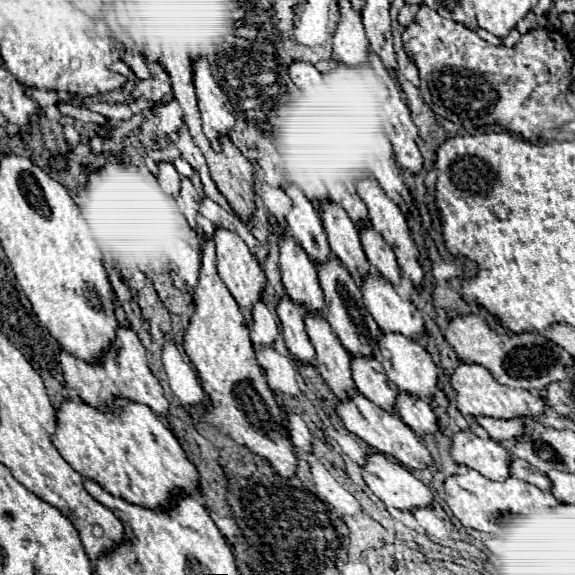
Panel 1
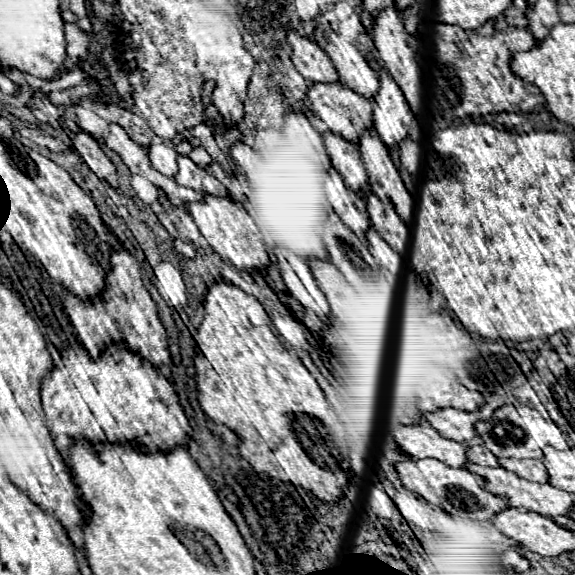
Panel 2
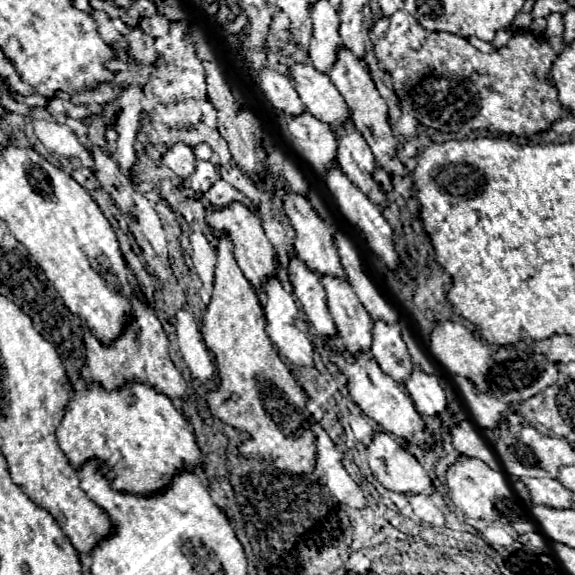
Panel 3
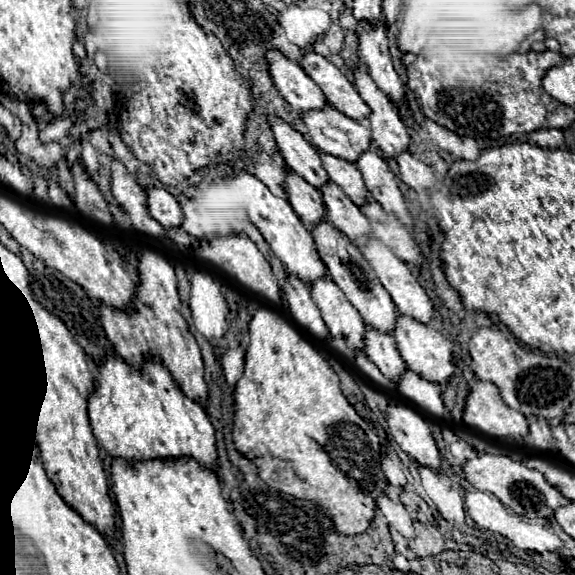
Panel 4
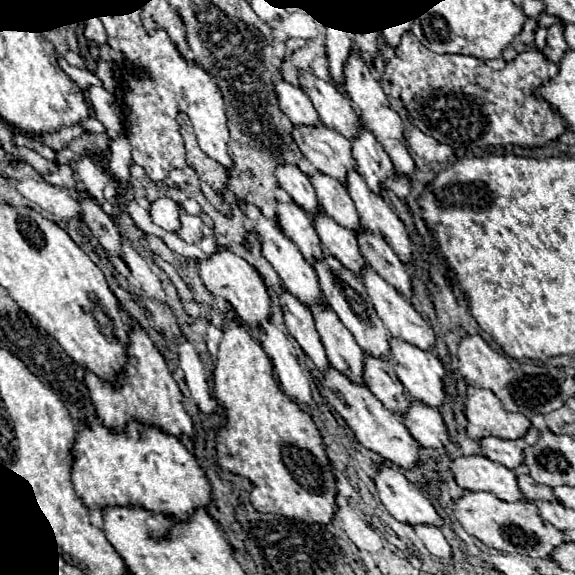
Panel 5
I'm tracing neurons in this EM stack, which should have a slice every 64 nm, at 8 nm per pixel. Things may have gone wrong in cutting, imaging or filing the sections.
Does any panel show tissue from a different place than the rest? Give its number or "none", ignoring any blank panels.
none

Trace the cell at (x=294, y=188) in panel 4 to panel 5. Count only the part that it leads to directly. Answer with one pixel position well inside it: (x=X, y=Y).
(x=297, y=225)

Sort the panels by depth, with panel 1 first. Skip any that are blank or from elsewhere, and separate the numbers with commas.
1, 3, 5, 2, 4

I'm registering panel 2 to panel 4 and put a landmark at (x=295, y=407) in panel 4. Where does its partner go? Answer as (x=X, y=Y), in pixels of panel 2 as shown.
(x=263, y=386)

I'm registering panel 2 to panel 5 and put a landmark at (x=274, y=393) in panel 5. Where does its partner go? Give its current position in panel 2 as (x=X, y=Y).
(x=271, y=347)

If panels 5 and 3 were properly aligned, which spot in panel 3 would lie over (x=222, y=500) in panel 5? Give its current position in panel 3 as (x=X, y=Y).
(x=204, y=449)

